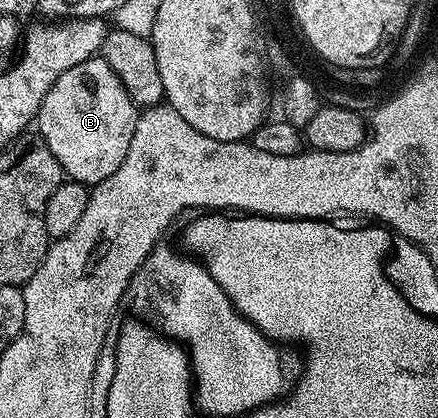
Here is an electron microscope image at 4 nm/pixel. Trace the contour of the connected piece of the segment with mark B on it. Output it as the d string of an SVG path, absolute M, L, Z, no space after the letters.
M96 55L85 63L77 63L77 67L69 67L69 71L65 71L55 80L53 87L43 96L43 102L39 104L37 133L43 138L49 151L53 153L70 180L94 187L109 179L109 175L113 175L113 171L121 167L129 151L129 143L133 139L136 116L137 106L125 91L121 79L117 79L113 67L109 67L109 63L105 63L102 56Z

